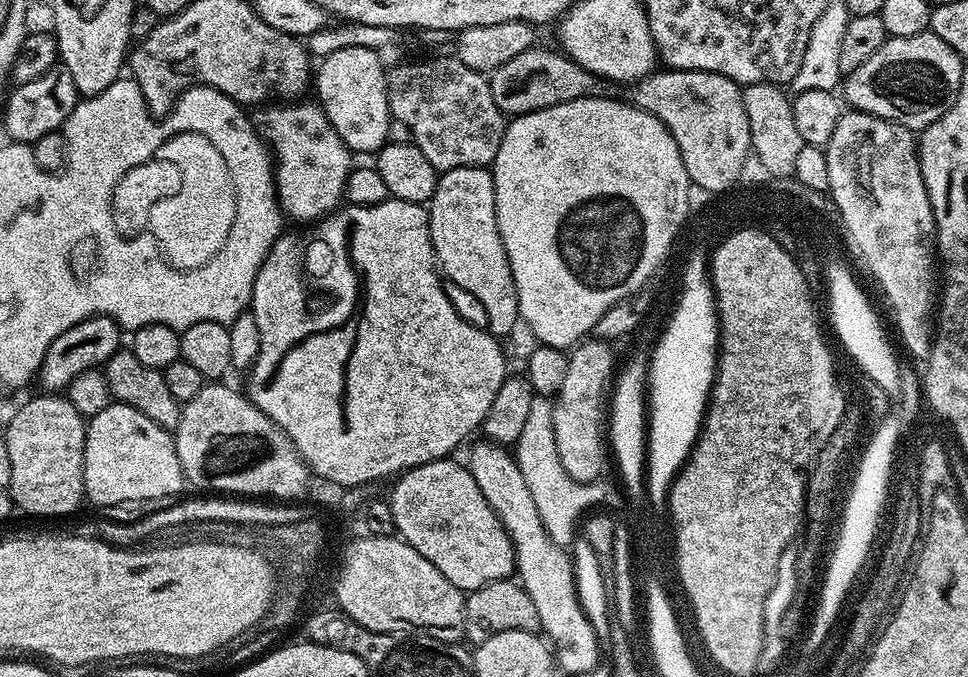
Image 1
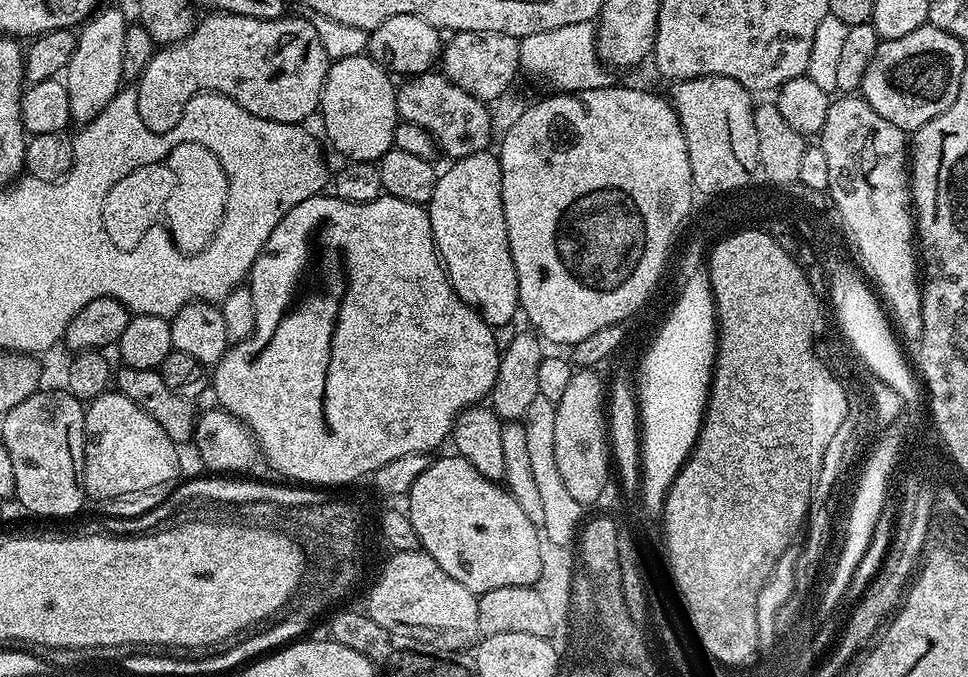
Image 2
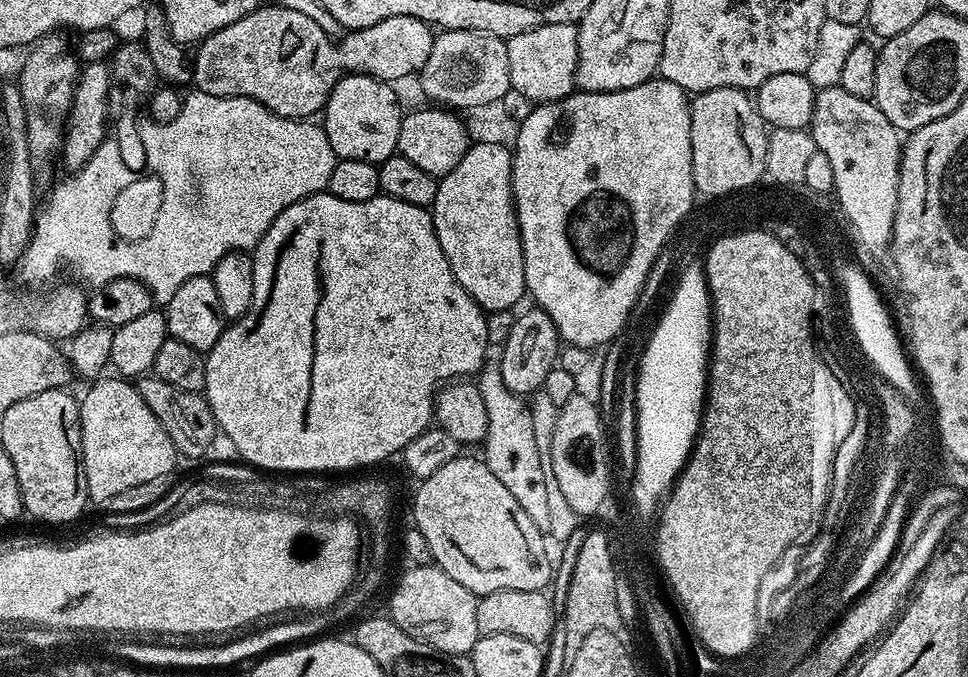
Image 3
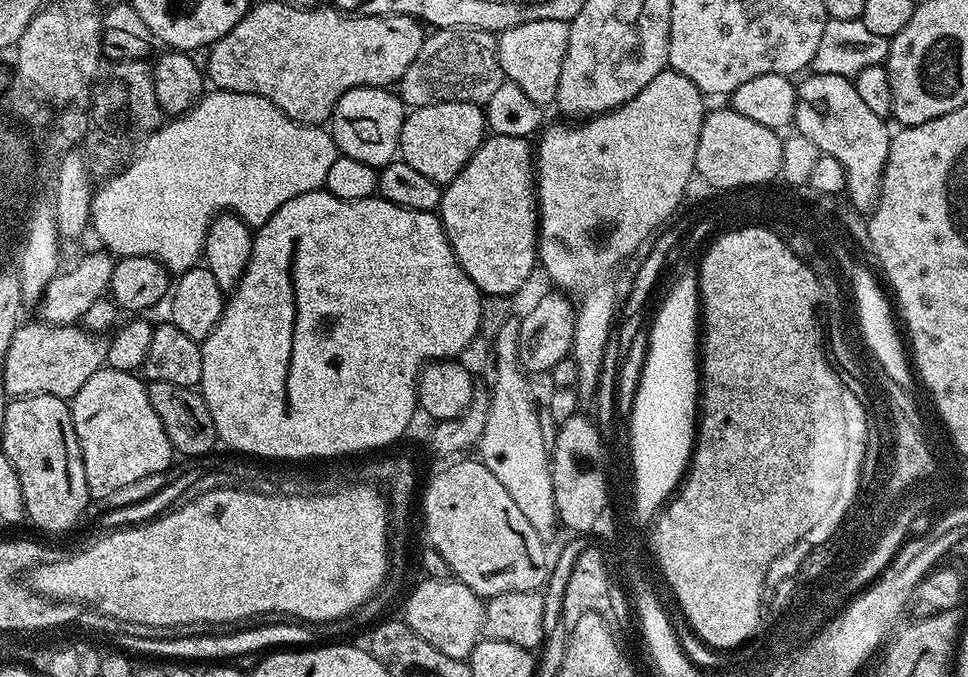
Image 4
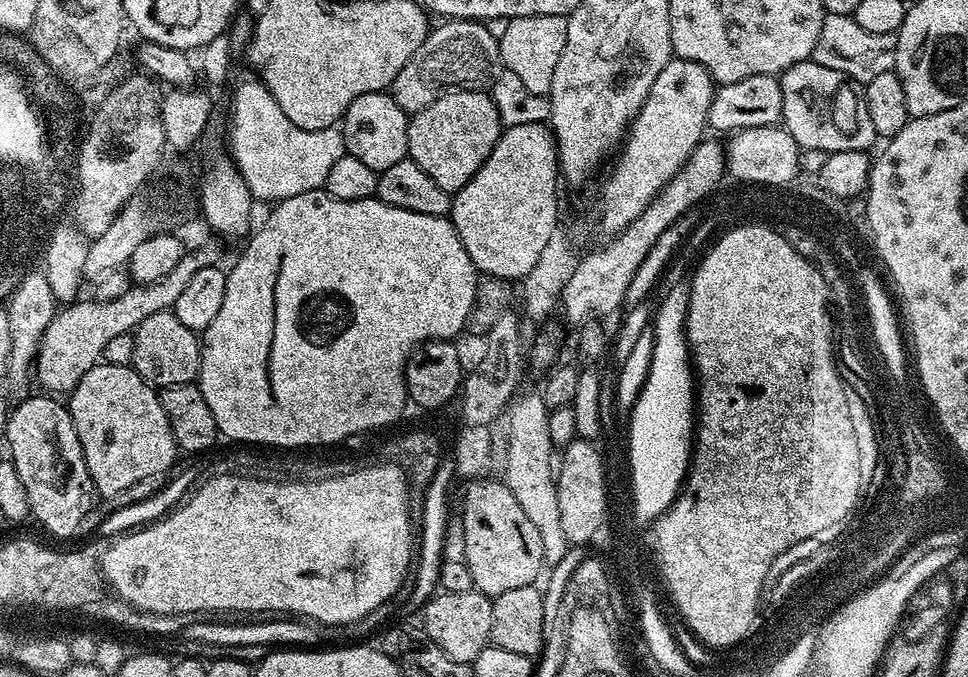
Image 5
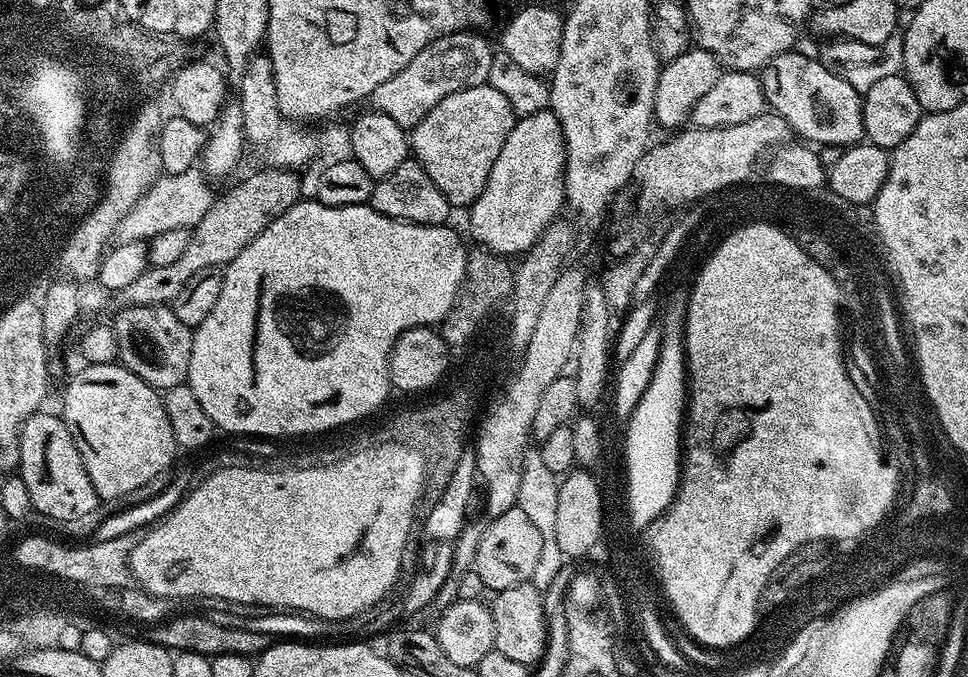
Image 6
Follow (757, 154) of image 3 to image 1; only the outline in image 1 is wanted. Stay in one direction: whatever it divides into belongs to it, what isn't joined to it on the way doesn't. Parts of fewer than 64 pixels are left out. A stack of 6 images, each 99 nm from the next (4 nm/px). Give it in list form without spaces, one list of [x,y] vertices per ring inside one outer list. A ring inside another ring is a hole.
[[[540,47],[522,50],[522,54],[510,58],[510,62],[502,62],[502,66],[490,74],[490,94],[494,94],[494,102],[498,102],[505,117],[530,114],[546,106],[558,106],[562,102],[574,102],[574,98],[586,98],[597,91],[597,77],[590,75],[585,68],[579,68],[561,51],[551,52],[548,48]],[[657,70],[637,80],[631,92],[631,103],[653,112],[668,127],[688,171],[701,170],[705,178],[703,188],[719,188],[727,193],[743,174],[744,163],[750,160],[752,152],[741,85],[713,72]]]

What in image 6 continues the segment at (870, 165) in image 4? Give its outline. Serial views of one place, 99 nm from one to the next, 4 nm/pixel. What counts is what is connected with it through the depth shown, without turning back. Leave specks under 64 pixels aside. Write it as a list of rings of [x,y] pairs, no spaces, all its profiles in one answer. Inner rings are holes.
[[[800,51],[778,54],[778,58],[760,69],[758,75],[767,107],[783,116],[789,129],[800,135],[797,137],[813,145],[851,146],[861,143],[864,136],[861,93],[856,92],[846,78],[826,70],[815,55],[807,56]]]

